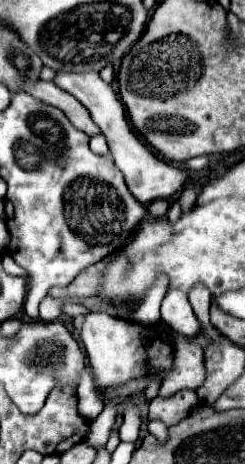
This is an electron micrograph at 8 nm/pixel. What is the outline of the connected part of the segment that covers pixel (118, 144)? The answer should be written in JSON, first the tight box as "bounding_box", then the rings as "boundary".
{"bounding_box":[52,72,188,204],"boundary":[[[56,72],[52,82],[58,88],[70,92],[74,98],[78,98],[90,110],[92,120],[98,124],[98,128],[102,130],[102,134],[108,140],[110,156],[112,156],[114,164],[124,174],[128,190],[132,192],[132,196],[140,204],[150,204],[150,202],[154,202],[158,198],[170,198],[170,196],[176,196],[178,192],[182,192],[188,174],[184,170],[180,170],[180,168],[174,168],[174,166],[162,162],[160,158],[154,156],[154,152],[150,148],[146,148],[140,142],[140,138],[132,130],[130,122],[126,120],[126,112],[124,112],[122,100],[112,90],[112,86],[106,84],[98,76],[98,72]]]}

